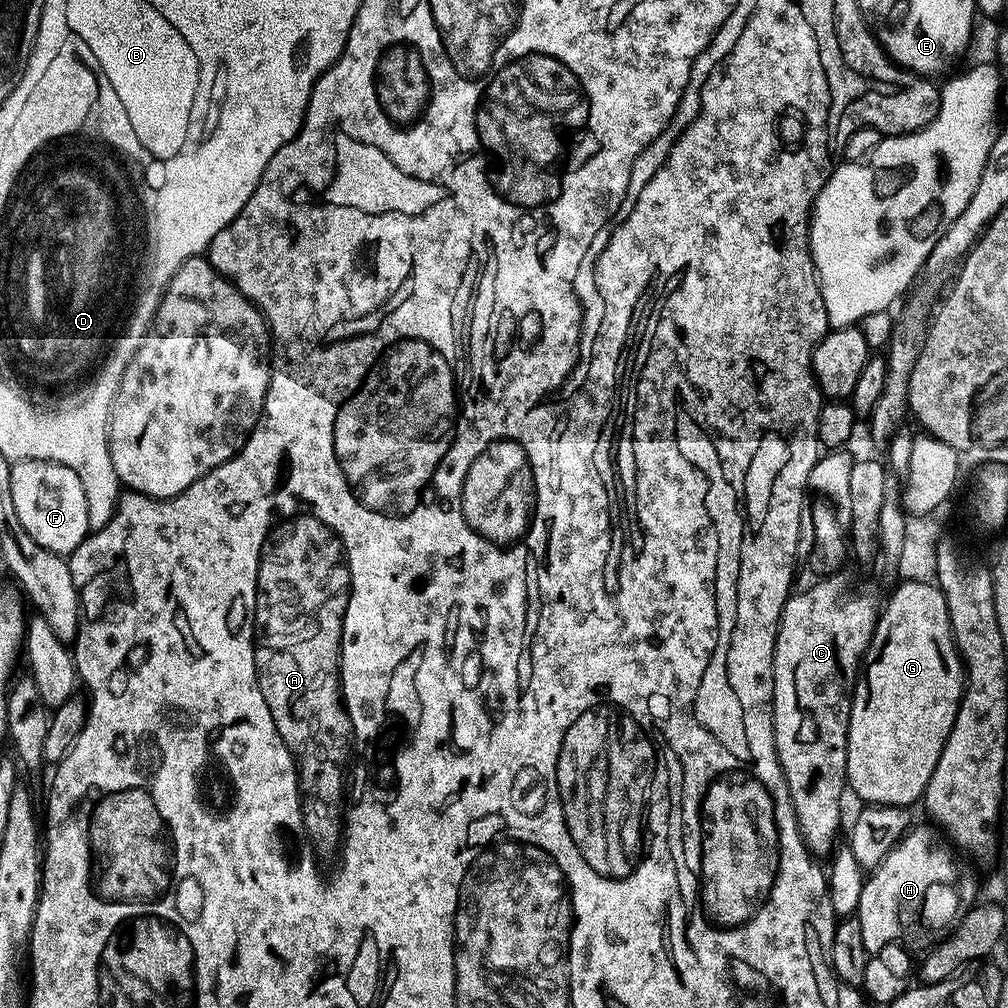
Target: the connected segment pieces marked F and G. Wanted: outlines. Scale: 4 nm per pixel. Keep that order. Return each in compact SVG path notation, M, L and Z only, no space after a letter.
M43 459L17 460L11 468L10 490L22 526L40 546L68 556L83 545L89 533L89 510L83 484L72 468Z
M905 580L898 583L892 592L892 597L883 605L876 622L876 629L872 635L872 641L868 649L864 651L860 671L852 690L852 709L850 710L850 722L848 723L848 757L846 758L846 770L848 778L847 787L865 805L892 805L894 807L912 806L912 803L923 797L926 786L930 782L930 774L934 774L934 766L938 766L938 758L946 746L946 738L954 726L954 718L958 714L960 700L964 697L964 661L960 659L960 652L952 637L952 627L948 621L948 607L946 598L940 593L935 583L926 581Z

